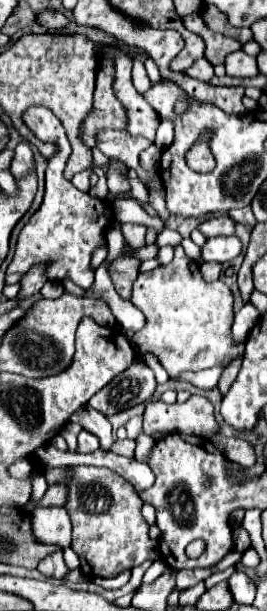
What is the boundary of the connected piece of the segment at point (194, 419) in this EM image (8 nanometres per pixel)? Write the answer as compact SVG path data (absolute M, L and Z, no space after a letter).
M197 394L183 404L165 404L161 400L149 402L143 414L143 432L153 434L159 430L211 438L217 434L213 406L205 396Z

